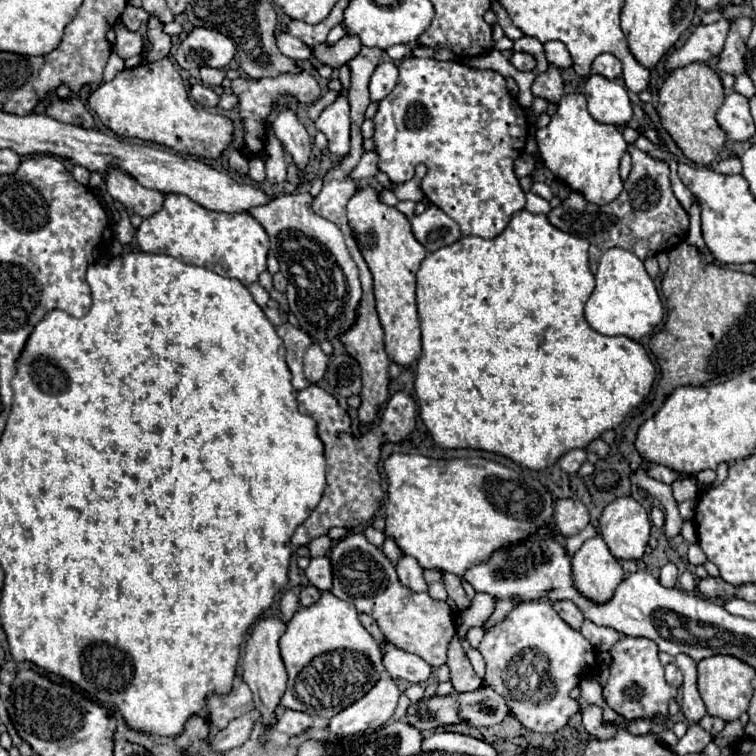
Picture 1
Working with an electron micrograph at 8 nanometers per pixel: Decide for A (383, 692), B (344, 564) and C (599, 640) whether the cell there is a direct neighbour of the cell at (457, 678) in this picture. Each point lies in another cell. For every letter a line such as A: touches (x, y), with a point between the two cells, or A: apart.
A: apart
B: touches (448, 648)
C: apart

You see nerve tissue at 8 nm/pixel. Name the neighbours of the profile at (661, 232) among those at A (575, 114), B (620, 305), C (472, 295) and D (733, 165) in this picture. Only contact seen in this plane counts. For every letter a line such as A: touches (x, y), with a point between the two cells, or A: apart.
A: touches (597, 203)
B: touches (619, 247)
C: touches (572, 235)
D: apart

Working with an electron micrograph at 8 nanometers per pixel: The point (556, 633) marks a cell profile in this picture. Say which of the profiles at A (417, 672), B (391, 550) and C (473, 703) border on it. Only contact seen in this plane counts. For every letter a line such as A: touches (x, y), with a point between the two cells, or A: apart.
A: apart
B: apart
C: touches (500, 695)

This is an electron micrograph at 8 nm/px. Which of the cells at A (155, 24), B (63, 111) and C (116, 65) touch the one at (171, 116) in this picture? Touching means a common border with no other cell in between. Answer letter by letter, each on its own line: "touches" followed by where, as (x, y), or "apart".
A: touches (157, 59)
B: touches (92, 113)
C: touches (114, 76)

